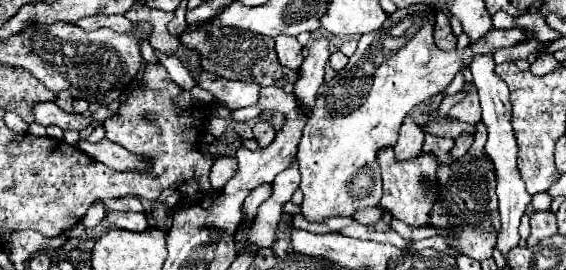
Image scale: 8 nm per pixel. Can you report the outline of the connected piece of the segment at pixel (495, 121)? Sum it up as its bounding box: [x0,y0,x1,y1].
[470,52,532,254]

